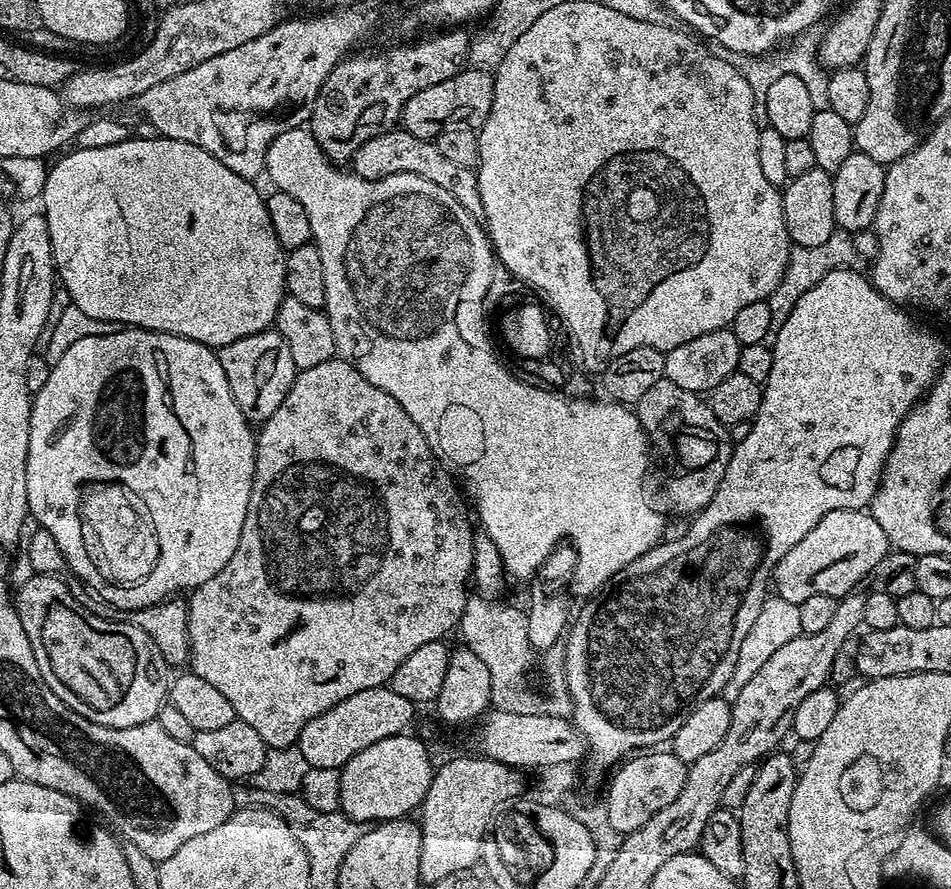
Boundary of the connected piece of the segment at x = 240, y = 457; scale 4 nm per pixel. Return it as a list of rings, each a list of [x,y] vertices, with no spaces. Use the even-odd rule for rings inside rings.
[[[121,327],[119,330],[108,330],[105,336],[80,336],[51,365],[46,384],[34,393],[32,409],[30,410],[30,438],[26,454],[26,494],[28,495],[28,511],[33,521],[39,527],[50,530],[54,534],[54,542],[58,542],[58,550],[66,558],[69,569],[73,573],[84,572],[90,576],[100,568],[96,560],[92,560],[92,552],[80,544],[80,532],[84,532],[84,524],[92,524],[92,528],[112,528],[112,508],[84,508],[92,496],[100,496],[104,488],[108,488],[110,480],[120,480],[123,484],[132,484],[144,500],[148,500],[148,508],[156,516],[161,530],[154,530],[154,522],[150,528],[140,528],[140,532],[124,532],[124,548],[116,548],[116,552],[96,552],[96,556],[104,556],[104,564],[108,564],[108,572],[112,572],[112,592],[106,594],[103,603],[110,606],[117,604],[123,610],[148,608],[152,604],[161,603],[176,592],[180,587],[191,590],[204,582],[204,576],[214,578],[226,562],[238,550],[238,538],[242,538],[242,522],[246,522],[246,510],[250,506],[252,483],[256,477],[256,437],[253,425],[238,410],[238,402],[234,402],[234,394],[230,394],[230,382],[226,382],[226,373],[222,370],[219,355],[213,349],[207,348],[202,342],[194,342],[190,338],[175,336],[169,332],[151,332],[145,328]],[[180,532],[180,552],[169,547],[166,550],[156,550],[158,542],[166,542],[166,538],[176,536]],[[168,558],[172,564],[180,567],[180,572],[168,572],[164,560]],[[148,568],[156,570],[152,580],[144,578]]]

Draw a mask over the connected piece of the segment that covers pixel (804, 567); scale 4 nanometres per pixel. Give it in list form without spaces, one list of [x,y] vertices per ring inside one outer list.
[[[859,508],[830,510],[781,558],[774,573],[774,592],[786,602],[801,604],[810,598],[810,594],[826,594],[843,598],[853,591],[855,584],[871,577],[876,571],[878,562],[890,550],[886,530],[878,526],[871,511]]]

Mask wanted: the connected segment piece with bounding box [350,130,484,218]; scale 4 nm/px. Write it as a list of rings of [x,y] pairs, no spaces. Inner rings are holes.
[[[403,130],[383,132],[370,138],[370,142],[358,146],[358,150],[350,161],[350,168],[357,176],[367,180],[381,180],[390,174],[402,174],[403,172],[418,174],[422,178],[442,186],[442,190],[454,194],[458,206],[464,207],[466,214],[477,218],[483,217],[482,194],[478,194],[478,178],[475,171],[466,166],[458,166],[454,161],[445,158],[439,152],[438,146],[431,140],[414,138],[414,134]]]

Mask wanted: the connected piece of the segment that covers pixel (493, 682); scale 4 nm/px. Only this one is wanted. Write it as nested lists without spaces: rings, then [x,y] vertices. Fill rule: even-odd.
[[[484,598],[473,599],[466,606],[464,617],[458,625],[459,635],[464,635],[463,643],[478,658],[482,658],[483,664],[490,669],[490,690],[492,691],[492,704],[501,712],[510,714],[538,714],[547,712],[556,714],[561,711],[560,704],[556,700],[564,700],[568,695],[568,683],[564,677],[564,654],[559,647],[547,649],[544,656],[544,688],[548,696],[539,696],[534,689],[528,685],[528,671],[532,668],[532,655],[534,649],[530,642],[530,630],[528,629],[528,613],[523,607],[511,608],[508,604],[496,604],[500,602],[489,602]]]

